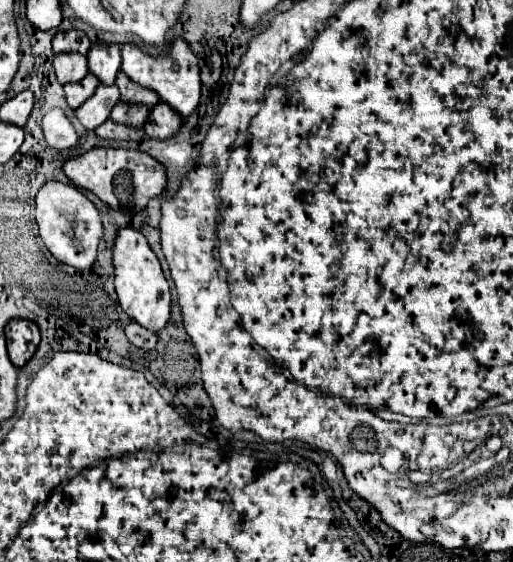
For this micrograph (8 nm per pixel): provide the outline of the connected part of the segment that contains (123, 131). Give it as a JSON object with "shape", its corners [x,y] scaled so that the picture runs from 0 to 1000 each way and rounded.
{"shape":[[[218,214],[203,217],[183,235],[187,235],[191,246],[226,249],[226,253],[238,253],[238,249],[246,249],[246,253],[273,253],[281,246],[281,231],[261,231],[261,228],[250,228],[250,224],[234,224],[234,221],[222,221]]]}

